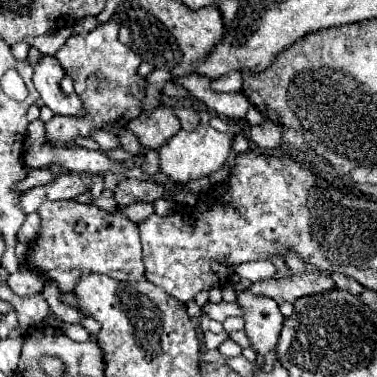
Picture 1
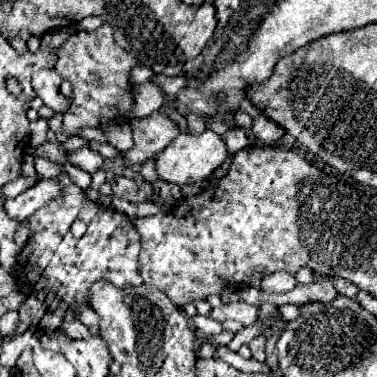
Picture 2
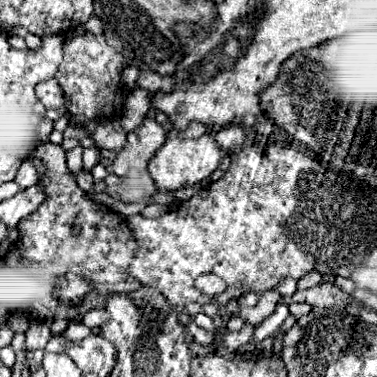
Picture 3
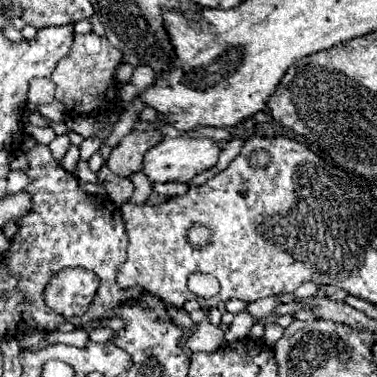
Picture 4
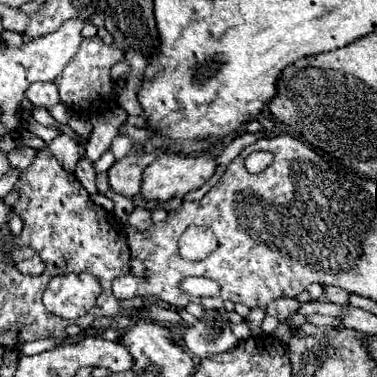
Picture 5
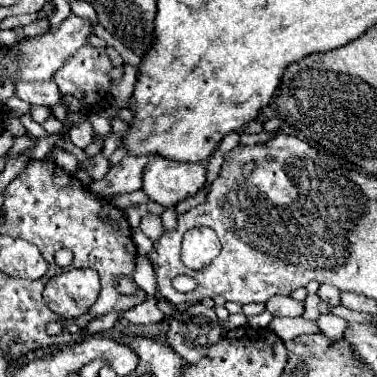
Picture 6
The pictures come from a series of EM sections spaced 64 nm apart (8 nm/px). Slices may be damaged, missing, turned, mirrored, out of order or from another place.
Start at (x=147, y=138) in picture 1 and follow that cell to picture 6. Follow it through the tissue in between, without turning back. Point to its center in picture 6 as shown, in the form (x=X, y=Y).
(x=128, y=177)

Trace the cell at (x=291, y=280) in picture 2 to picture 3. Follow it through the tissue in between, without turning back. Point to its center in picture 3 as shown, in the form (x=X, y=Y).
(x=288, y=287)

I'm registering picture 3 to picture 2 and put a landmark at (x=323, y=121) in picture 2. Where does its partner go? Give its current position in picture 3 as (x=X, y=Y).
(x=326, y=123)

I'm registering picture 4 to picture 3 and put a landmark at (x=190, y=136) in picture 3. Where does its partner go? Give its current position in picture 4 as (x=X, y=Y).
(x=194, y=131)

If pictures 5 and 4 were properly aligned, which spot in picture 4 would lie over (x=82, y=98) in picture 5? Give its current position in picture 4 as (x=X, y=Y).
(x=78, y=97)

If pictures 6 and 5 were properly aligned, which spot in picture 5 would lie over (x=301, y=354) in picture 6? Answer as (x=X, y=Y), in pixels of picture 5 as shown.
(x=306, y=357)

